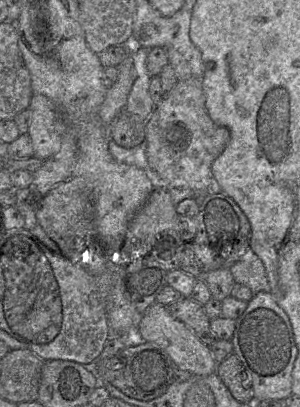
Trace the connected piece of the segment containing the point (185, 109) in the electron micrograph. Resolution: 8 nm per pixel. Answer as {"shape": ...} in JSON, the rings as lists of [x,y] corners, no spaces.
{"shape":[[[202,79],[178,80],[164,100],[145,122],[146,156],[151,168],[170,185],[191,189],[196,198],[206,196],[215,187],[211,166],[227,146],[230,133],[210,118]]]}

